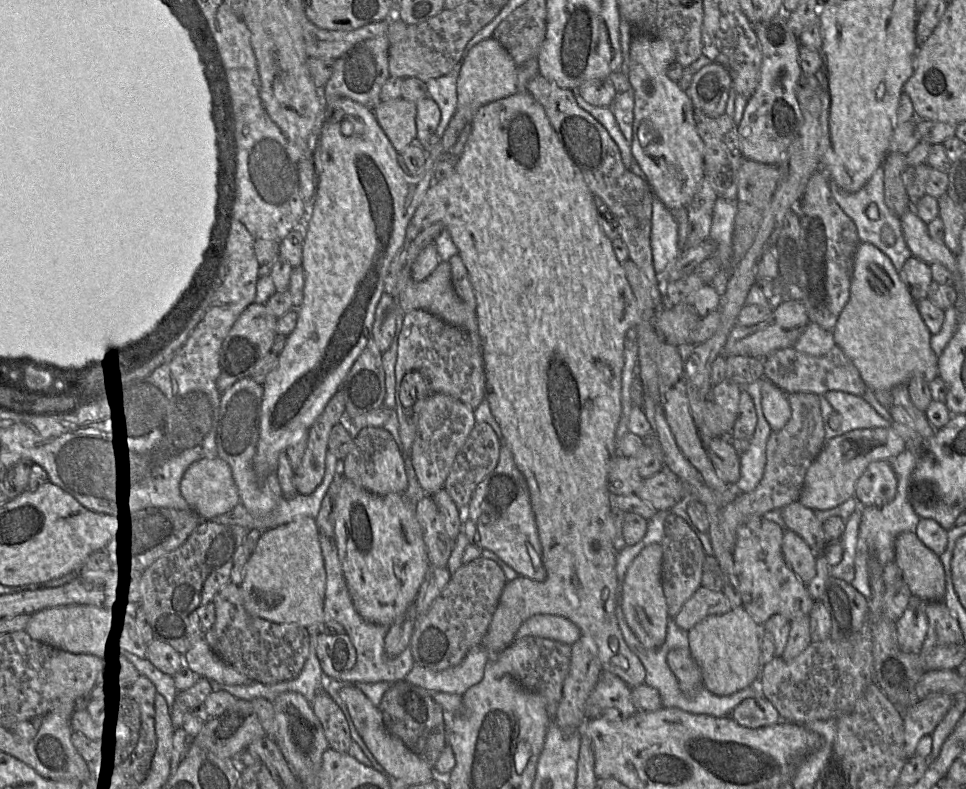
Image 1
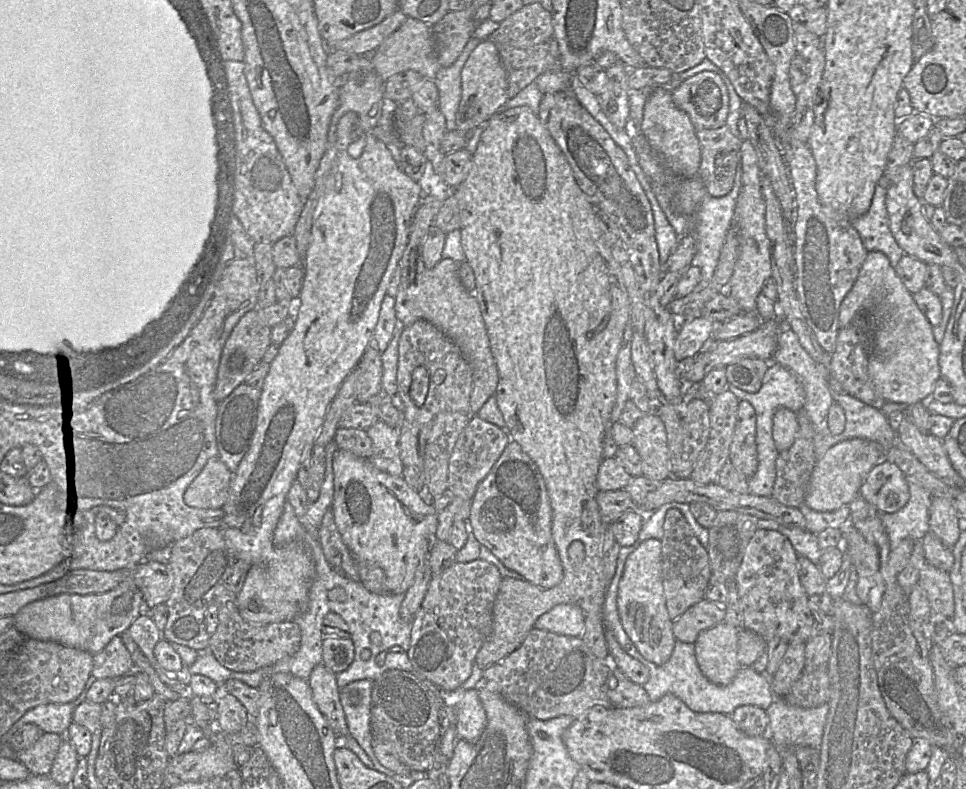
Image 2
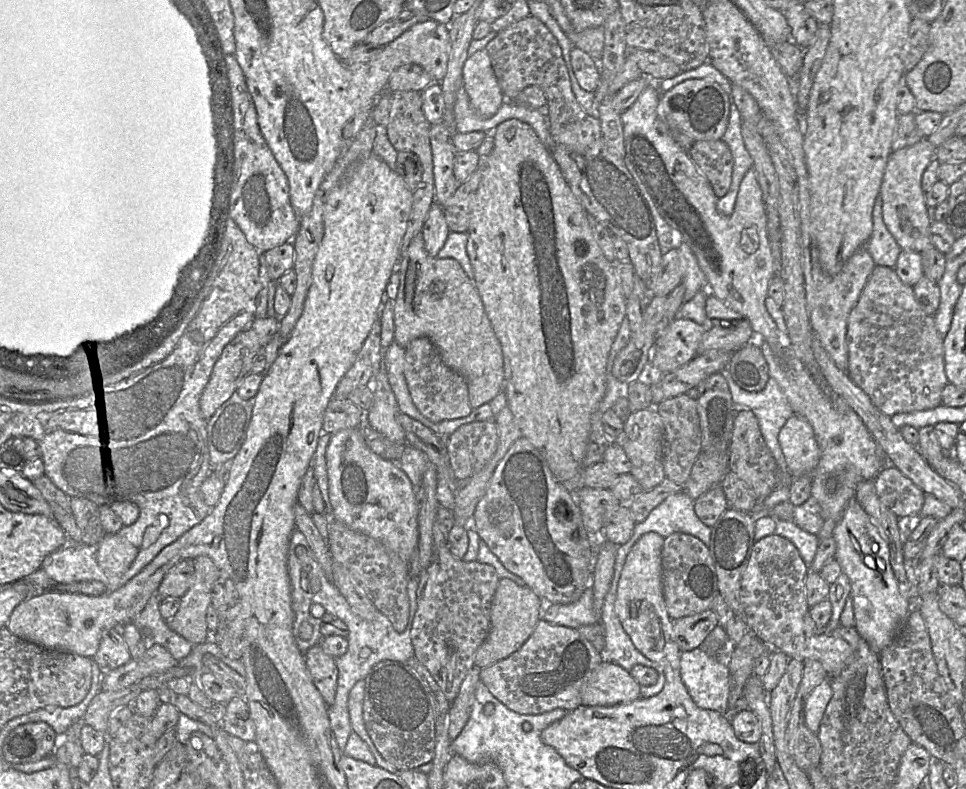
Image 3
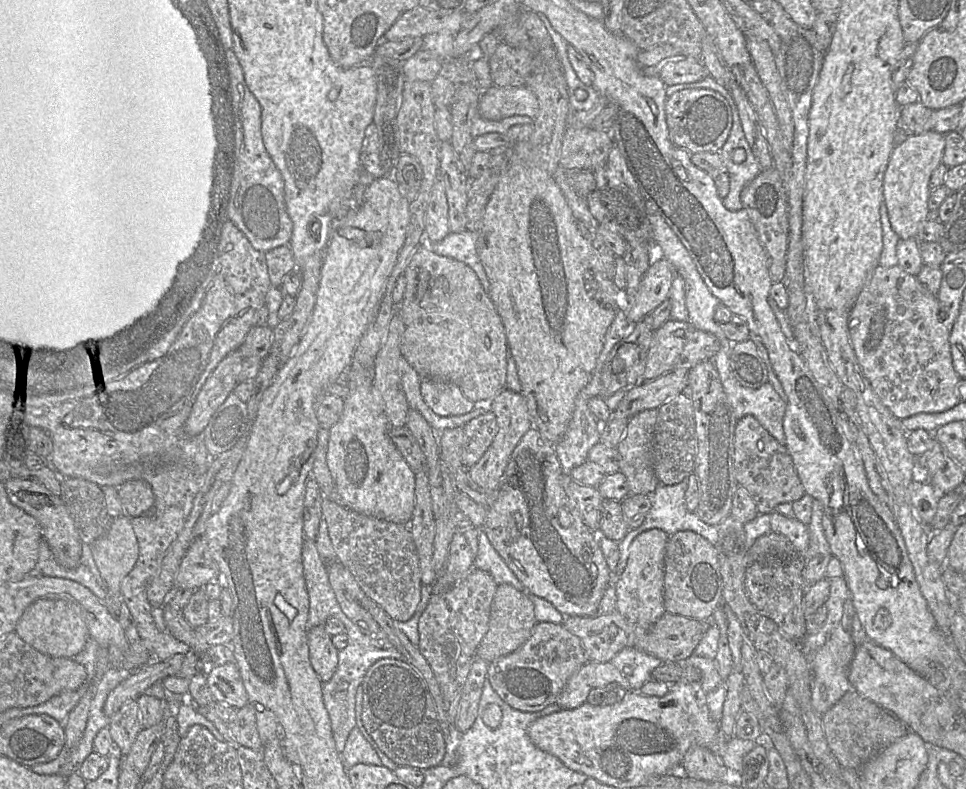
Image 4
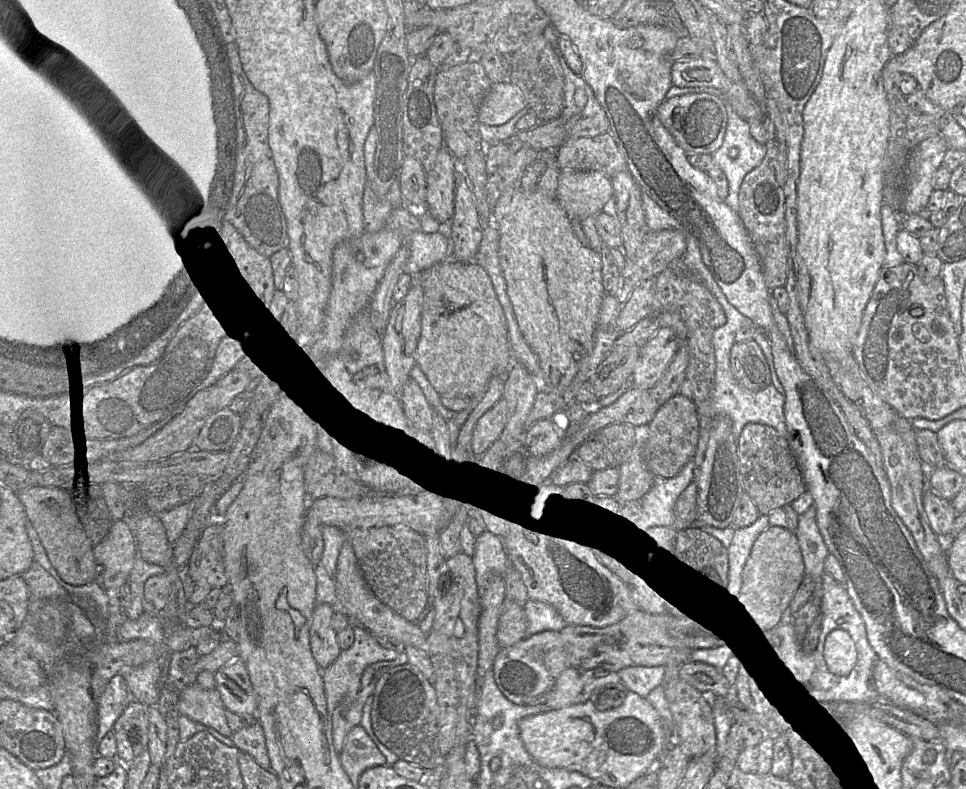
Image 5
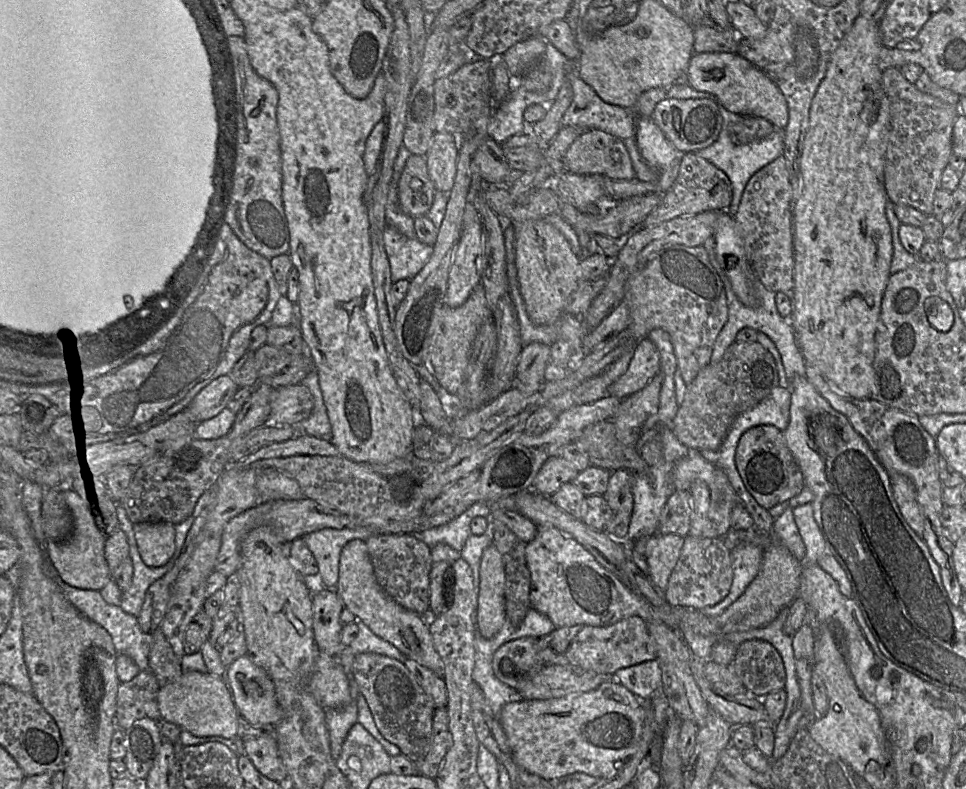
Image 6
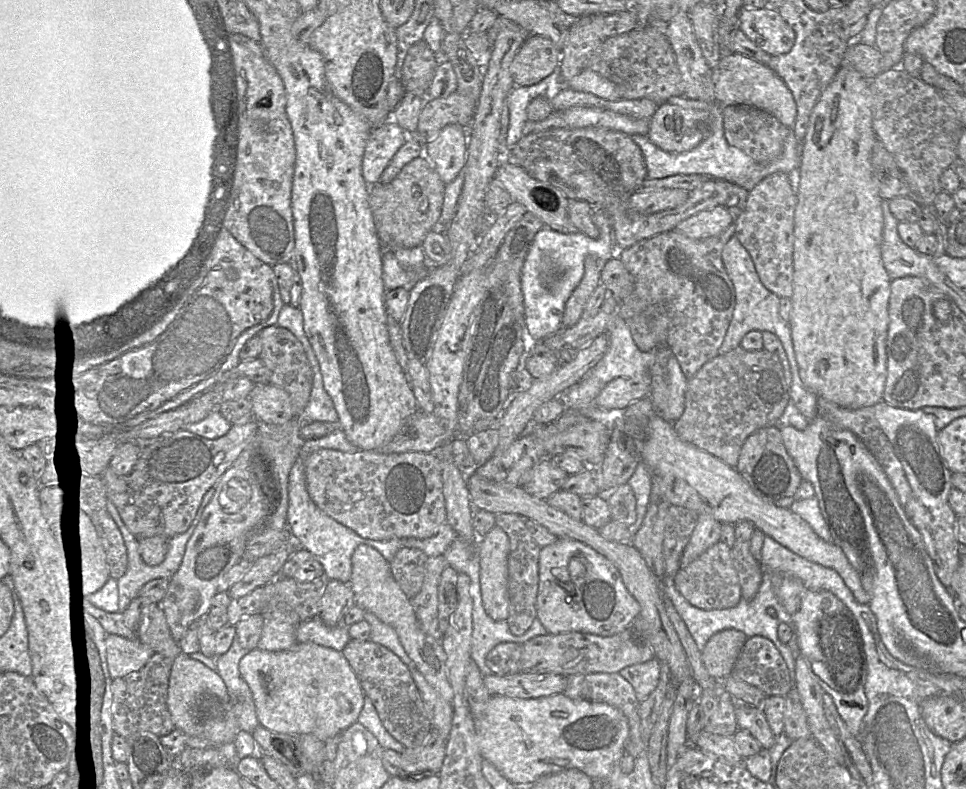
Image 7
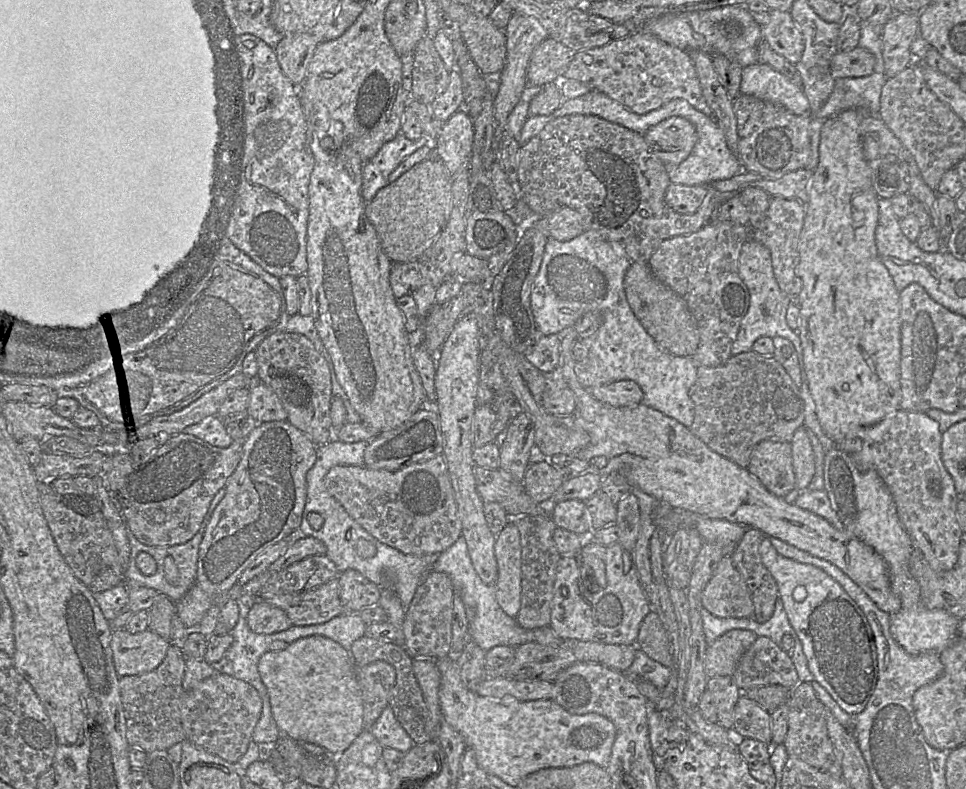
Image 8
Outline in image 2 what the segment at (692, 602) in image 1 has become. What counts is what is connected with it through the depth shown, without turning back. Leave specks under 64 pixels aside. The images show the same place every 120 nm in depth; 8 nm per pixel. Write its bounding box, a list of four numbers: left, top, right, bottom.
[673,598,725,644]

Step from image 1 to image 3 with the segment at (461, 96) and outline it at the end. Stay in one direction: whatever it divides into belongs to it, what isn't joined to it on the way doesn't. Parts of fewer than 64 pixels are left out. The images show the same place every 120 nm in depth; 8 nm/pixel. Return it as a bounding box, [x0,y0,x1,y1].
[463,49,506,118]

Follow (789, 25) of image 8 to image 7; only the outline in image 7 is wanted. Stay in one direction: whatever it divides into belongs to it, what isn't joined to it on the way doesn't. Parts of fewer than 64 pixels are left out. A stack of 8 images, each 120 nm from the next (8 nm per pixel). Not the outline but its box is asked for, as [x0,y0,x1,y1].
[737,5,795,56]

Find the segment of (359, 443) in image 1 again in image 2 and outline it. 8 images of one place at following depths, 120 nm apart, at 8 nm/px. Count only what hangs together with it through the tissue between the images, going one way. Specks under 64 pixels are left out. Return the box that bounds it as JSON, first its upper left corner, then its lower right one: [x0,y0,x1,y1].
[366,420,402,476]

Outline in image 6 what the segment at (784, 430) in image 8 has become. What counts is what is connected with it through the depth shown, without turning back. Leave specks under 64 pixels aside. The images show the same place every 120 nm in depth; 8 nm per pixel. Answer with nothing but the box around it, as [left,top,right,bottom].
[669,341,779,451]

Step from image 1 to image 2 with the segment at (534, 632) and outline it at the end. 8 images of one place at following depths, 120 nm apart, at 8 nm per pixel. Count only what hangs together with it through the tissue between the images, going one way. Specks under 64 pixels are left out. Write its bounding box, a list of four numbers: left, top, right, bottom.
[534,604,585,637]

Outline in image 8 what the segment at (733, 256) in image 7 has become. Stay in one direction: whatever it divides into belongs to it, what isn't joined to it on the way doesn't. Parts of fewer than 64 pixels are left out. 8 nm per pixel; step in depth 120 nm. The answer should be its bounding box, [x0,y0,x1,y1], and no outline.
[731,239,804,371]

